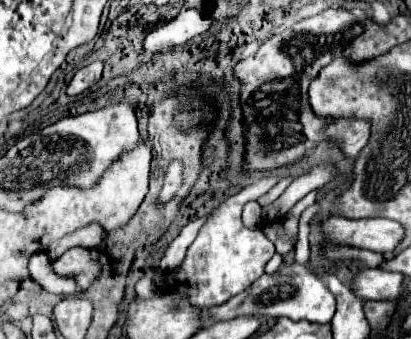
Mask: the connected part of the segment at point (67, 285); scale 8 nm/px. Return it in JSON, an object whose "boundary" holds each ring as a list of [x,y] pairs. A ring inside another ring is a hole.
{"boundary":[[[44,252],[34,254],[30,258],[30,274],[50,294],[74,296],[74,294],[80,292],[74,276],[60,276],[60,274],[56,274],[52,270],[52,266],[50,266],[50,258]]]}

